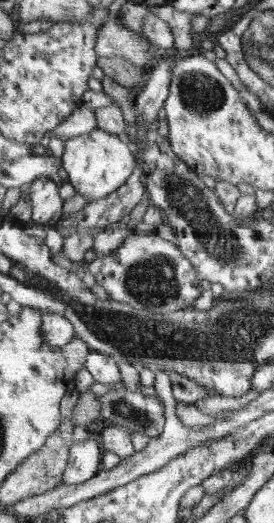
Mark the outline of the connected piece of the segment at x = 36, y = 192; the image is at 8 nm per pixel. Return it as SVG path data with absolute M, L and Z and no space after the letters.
M41 177L29 184L28 196L32 220L38 226L52 226L65 216L64 200L59 194L59 180Z

